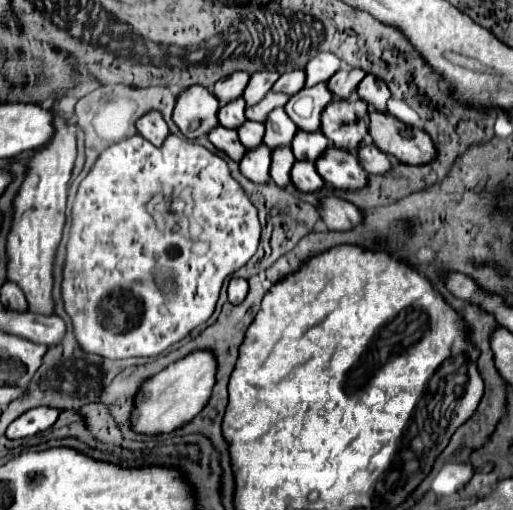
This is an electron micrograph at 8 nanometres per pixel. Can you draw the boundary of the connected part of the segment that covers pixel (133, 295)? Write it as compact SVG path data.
M133 135L129 139L123 139L119 143L109 145L103 149L103 153L97 157L95 165L91 167L89 175L79 183L75 203L71 207L71 229L69 229L69 241L67 241L67 251L65 251L65 263L63 263L63 281L61 281L61 299L67 315L71 317L73 323L73 335L85 353L101 355L105 359L127 359L127 357L155 357L163 353L167 347L173 343L181 341L187 337L191 329L197 325L205 323L211 313L215 311L215 303L219 299L219 289L223 285L223 279L237 269L241 269L257 251L261 237L261 225L257 217L255 205L249 201L241 185L231 177L227 163L201 147L199 143L193 143L185 137L169 135L161 147L151 145L147 139L141 135Z

